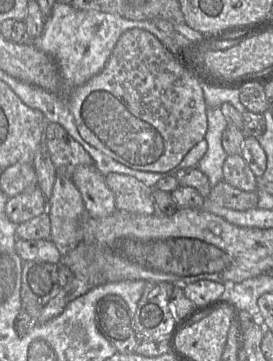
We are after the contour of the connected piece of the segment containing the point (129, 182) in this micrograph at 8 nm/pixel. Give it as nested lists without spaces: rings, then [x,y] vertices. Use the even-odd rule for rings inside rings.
[[[119,173],[105,176],[108,188],[114,195],[117,210],[137,215],[154,215],[156,213],[151,188],[135,177]]]

